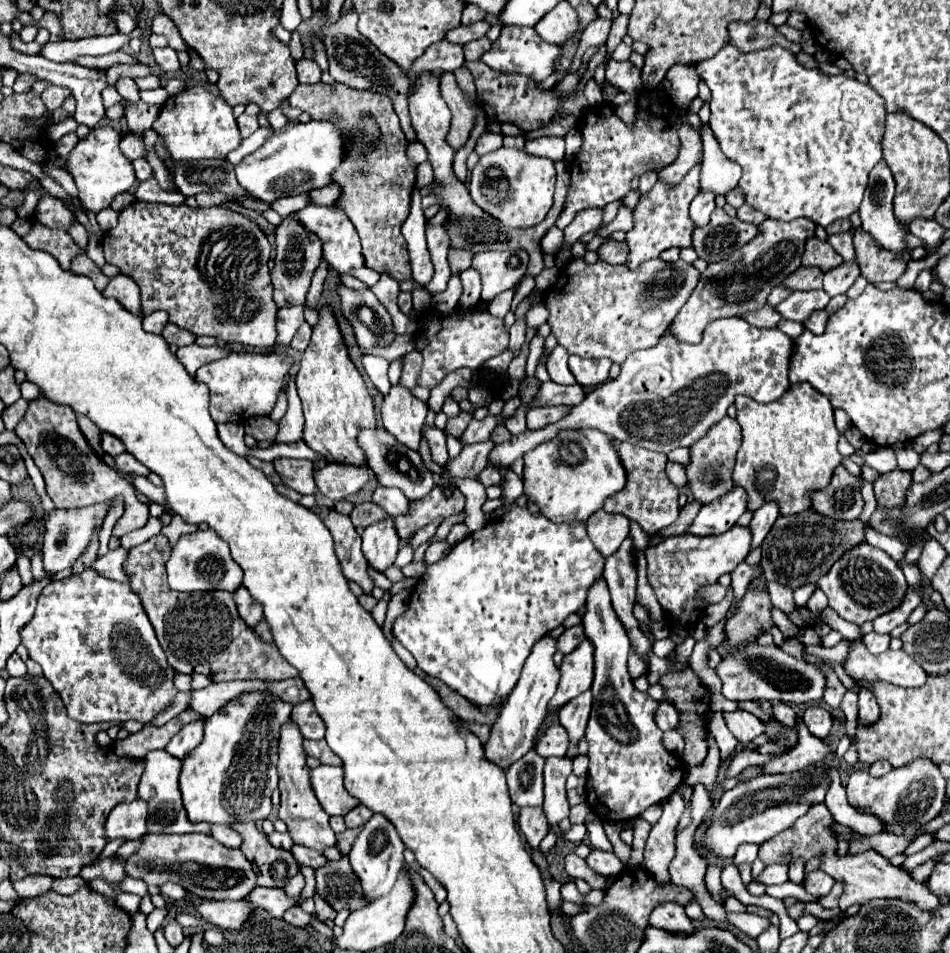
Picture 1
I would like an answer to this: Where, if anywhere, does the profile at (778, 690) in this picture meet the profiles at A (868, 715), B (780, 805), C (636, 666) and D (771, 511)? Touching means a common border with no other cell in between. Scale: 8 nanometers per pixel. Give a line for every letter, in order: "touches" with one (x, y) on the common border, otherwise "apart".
A: apart
B: apart
C: apart
D: apart

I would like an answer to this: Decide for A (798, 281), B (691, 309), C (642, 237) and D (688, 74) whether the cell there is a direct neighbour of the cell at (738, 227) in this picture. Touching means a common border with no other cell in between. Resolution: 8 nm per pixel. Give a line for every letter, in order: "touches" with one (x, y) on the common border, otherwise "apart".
A: apart
B: touches (737, 249)
C: touches (692, 236)
D: apart

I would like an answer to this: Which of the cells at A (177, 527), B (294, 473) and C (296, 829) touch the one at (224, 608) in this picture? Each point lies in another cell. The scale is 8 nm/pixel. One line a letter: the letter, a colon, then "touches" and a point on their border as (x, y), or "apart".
A: touches (167, 538)
B: apart
C: apart

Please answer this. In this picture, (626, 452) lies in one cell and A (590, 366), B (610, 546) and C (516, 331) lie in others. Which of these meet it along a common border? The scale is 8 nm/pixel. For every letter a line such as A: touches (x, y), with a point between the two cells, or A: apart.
A: apart
B: touches (616, 512)
C: apart

